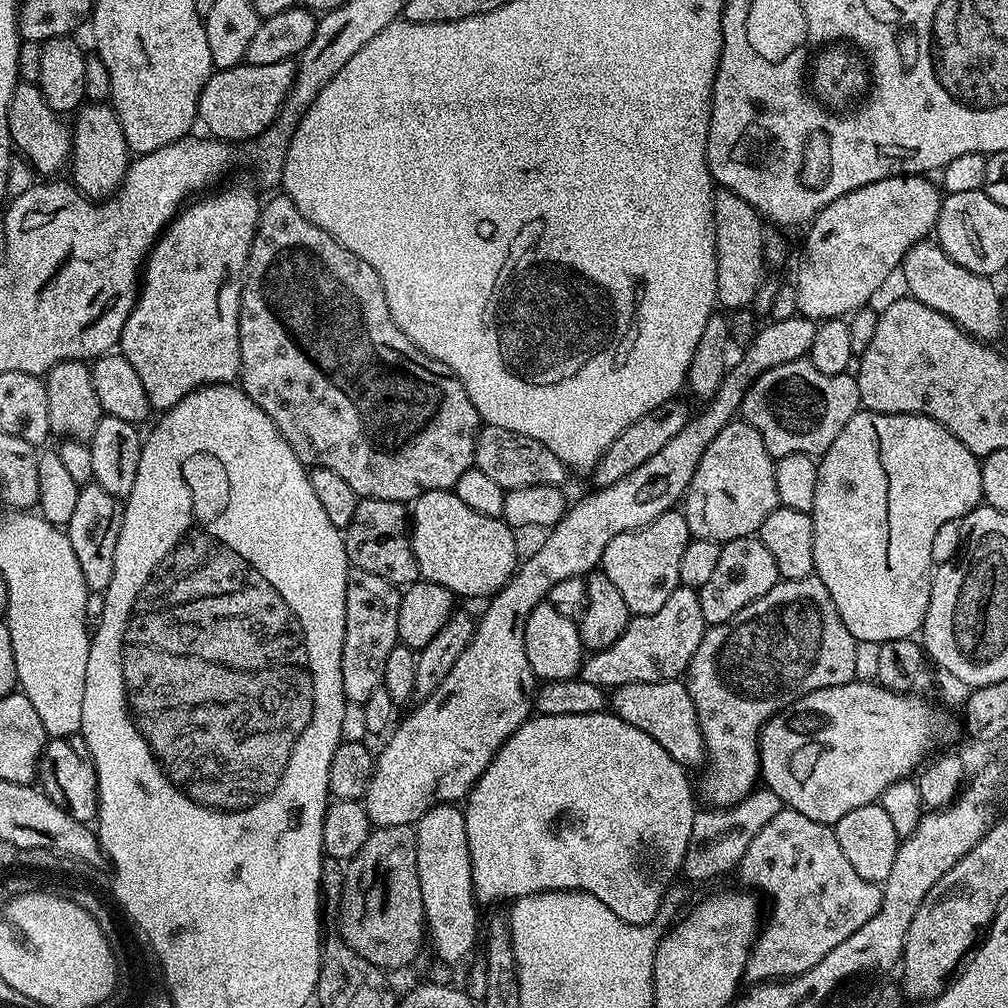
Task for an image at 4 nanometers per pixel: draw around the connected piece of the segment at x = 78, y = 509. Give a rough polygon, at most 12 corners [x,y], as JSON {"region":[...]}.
{"region":[[81,487],[66,526],[89,590],[114,574],[124,504]]}

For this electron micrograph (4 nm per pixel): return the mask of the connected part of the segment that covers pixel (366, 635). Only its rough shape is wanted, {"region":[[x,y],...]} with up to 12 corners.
{"region":[[349,567],[344,699],[384,683],[401,589]]}

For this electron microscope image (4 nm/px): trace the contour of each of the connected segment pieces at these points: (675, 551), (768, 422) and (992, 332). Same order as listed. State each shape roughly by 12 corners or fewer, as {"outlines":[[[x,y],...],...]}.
{"outlines":[[[683,511],[618,534],[599,567],[632,616],[681,587]],[[762,373],[742,420],[773,458],[820,458],[861,408],[855,375]],[[935,239],[904,255],[907,295],[985,342],[1004,332],[993,281]]]}

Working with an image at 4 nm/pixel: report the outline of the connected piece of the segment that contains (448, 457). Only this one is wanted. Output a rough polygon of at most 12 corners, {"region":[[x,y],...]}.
{"region":[[279,194],[240,376],[365,500],[455,489],[482,427],[382,282]]}

